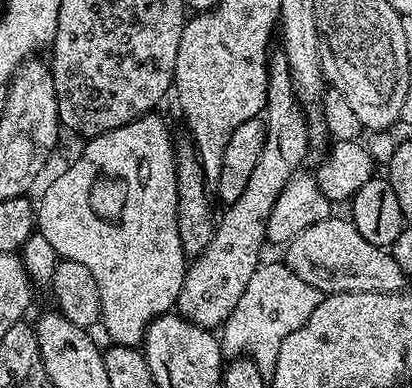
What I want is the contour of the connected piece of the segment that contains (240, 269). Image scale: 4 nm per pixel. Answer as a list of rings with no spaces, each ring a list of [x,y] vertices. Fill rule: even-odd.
[[[274,53],[270,57],[264,122],[264,149],[260,153],[260,161],[256,161],[256,169],[252,169],[248,186],[245,187],[244,193],[240,193],[240,197],[236,197],[234,203],[225,208],[223,215],[221,212],[212,241],[208,241],[208,249],[204,249],[204,253],[186,269],[184,285],[176,307],[183,319],[197,327],[221,328],[236,309],[240,297],[244,297],[244,289],[250,287],[252,277],[258,272],[258,258],[262,255],[262,246],[267,246],[268,243],[266,226],[272,213],[272,205],[276,205],[276,197],[284,193],[284,185],[288,185],[288,181],[293,179],[301,168],[298,166],[305,161],[306,151],[311,150],[306,112],[298,102],[288,61],[282,53]]]

